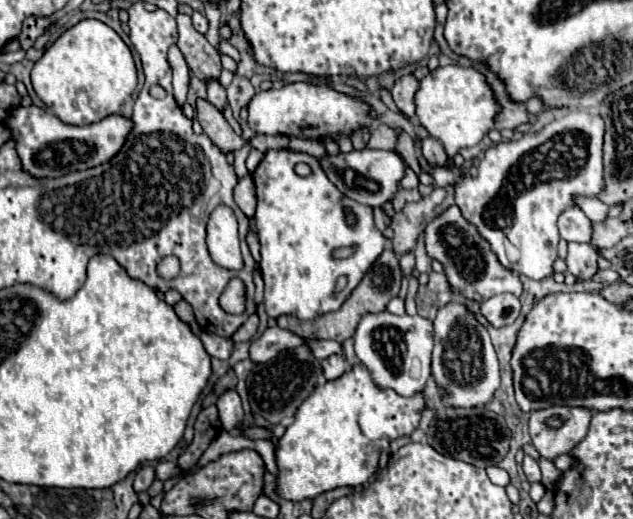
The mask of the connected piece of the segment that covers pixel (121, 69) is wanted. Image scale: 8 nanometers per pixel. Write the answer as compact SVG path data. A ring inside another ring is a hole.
M84 19L78 25L70 27L62 37L58 37L54 45L48 47L46 53L36 61L32 69L32 85L42 103L60 121L68 125L88 125L120 111L122 103L136 89L136 67L128 45L120 39L120 35L114 29L110 29L106 23L98 19Z

